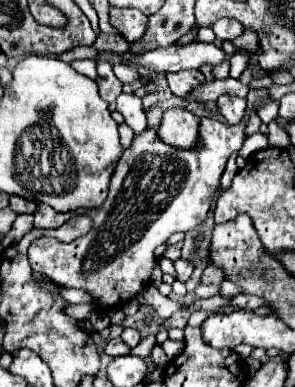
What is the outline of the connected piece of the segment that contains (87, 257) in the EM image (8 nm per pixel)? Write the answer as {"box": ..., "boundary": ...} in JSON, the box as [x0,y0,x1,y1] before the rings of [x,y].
{"box":[28,89,272,309],"boundary":[[[250,89],[246,101],[248,107],[242,123],[230,125],[214,115],[202,117],[200,145],[192,151],[168,147],[158,139],[154,129],[146,129],[138,135],[116,165],[106,201],[88,211],[94,219],[92,231],[72,243],[58,243],[54,237],[34,239],[28,251],[32,269],[48,275],[62,287],[82,287],[92,291],[98,309],[120,307],[130,295],[148,287],[156,265],[154,249],[168,241],[172,233],[196,229],[206,219],[228,157],[246,141],[250,113],[258,113],[262,105],[272,101],[272,97],[268,89]]]}

